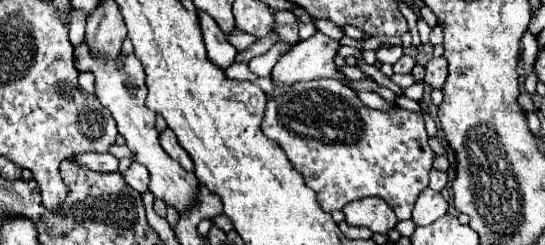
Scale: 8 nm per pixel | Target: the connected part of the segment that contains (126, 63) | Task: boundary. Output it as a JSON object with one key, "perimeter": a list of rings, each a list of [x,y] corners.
{"perimeter":[[[80,42],[74,46],[74,64],[78,72],[92,72],[94,74],[94,86],[96,96],[104,104],[104,108],[110,110],[110,114],[116,120],[118,134],[124,136],[126,146],[132,150],[134,160],[148,168],[150,184],[148,190],[164,200],[166,204],[174,206],[178,212],[184,212],[194,202],[194,188],[198,188],[198,180],[192,172],[186,172],[180,168],[178,162],[174,162],[166,152],[162,150],[158,142],[158,130],[154,128],[156,114],[146,108],[146,84],[144,84],[144,70],[140,60],[134,54],[118,54],[118,60],[106,60],[106,56],[94,56],[86,42]]]}

